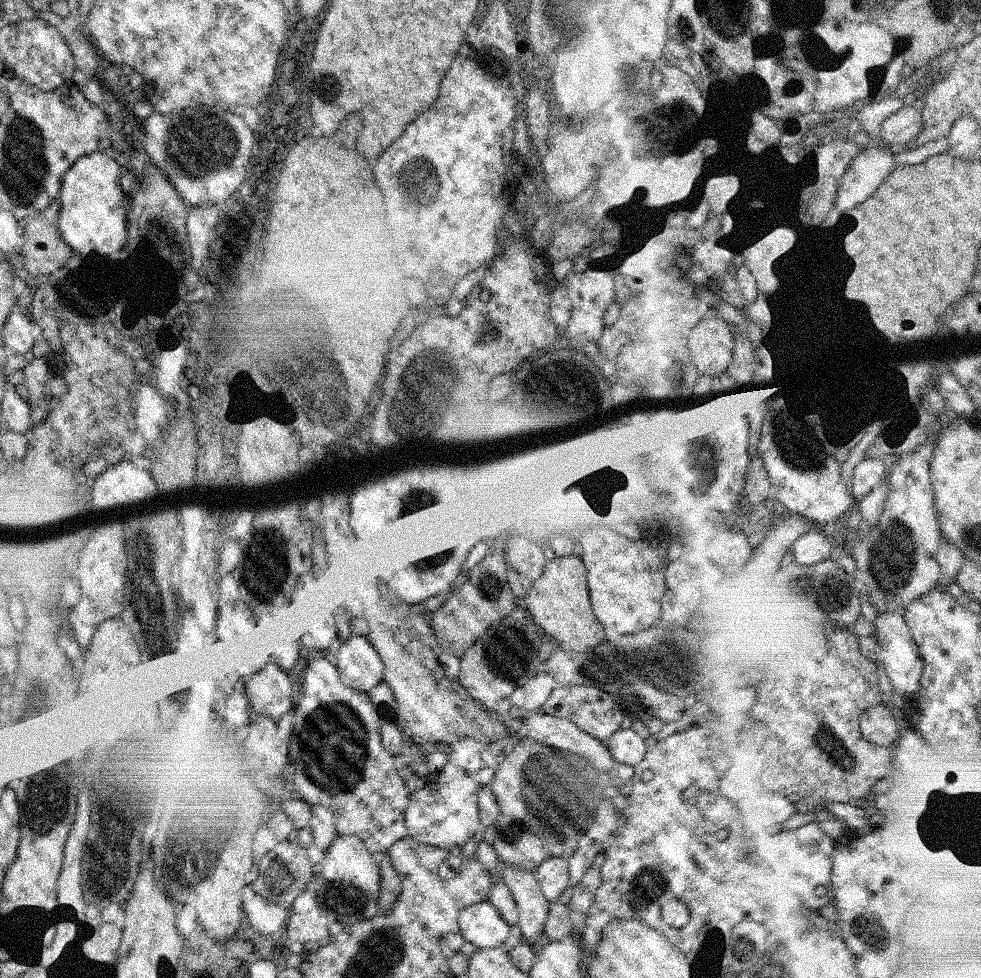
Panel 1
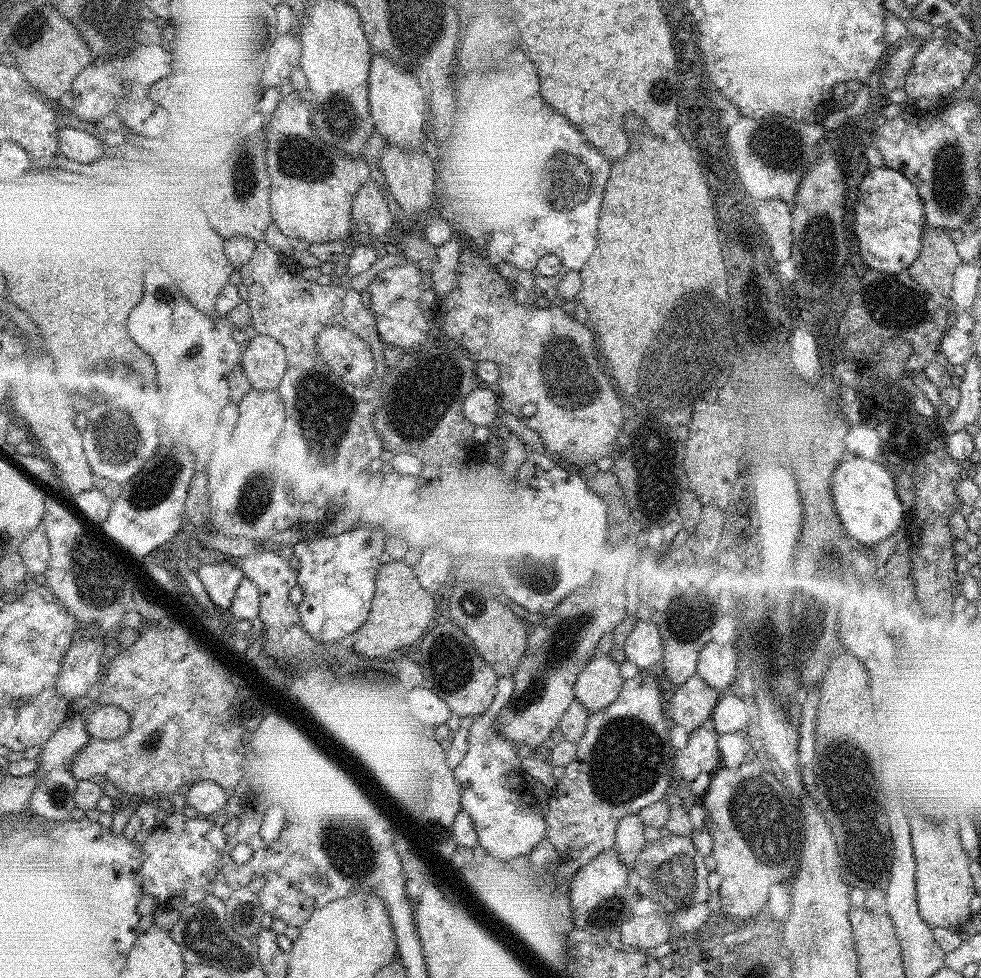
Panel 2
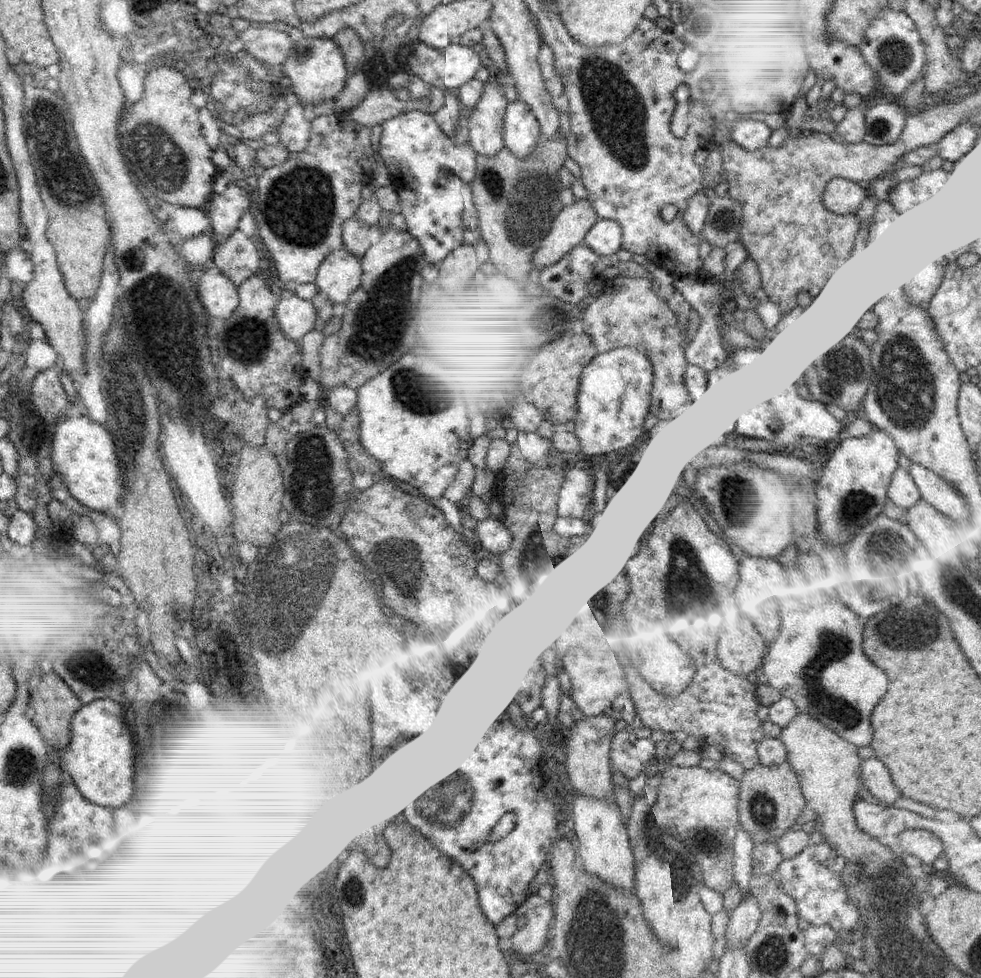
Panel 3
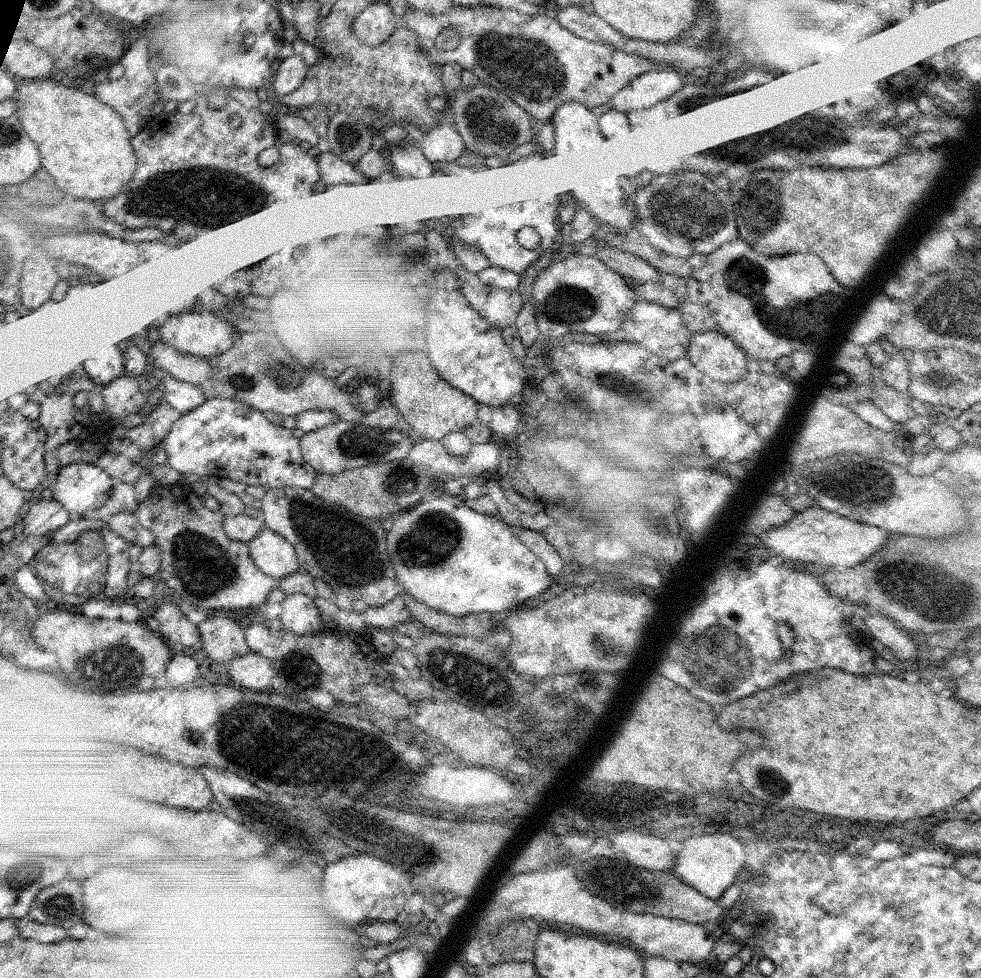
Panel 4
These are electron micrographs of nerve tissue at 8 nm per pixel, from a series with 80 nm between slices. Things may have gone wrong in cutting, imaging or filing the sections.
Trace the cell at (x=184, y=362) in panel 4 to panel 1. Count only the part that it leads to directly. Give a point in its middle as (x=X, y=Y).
(x=533, y=908)

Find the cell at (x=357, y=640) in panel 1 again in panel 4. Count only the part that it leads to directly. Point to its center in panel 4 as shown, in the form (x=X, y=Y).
(x=275, y=555)

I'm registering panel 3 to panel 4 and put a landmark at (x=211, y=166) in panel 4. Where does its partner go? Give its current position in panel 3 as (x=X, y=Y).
(x=648, y=103)

